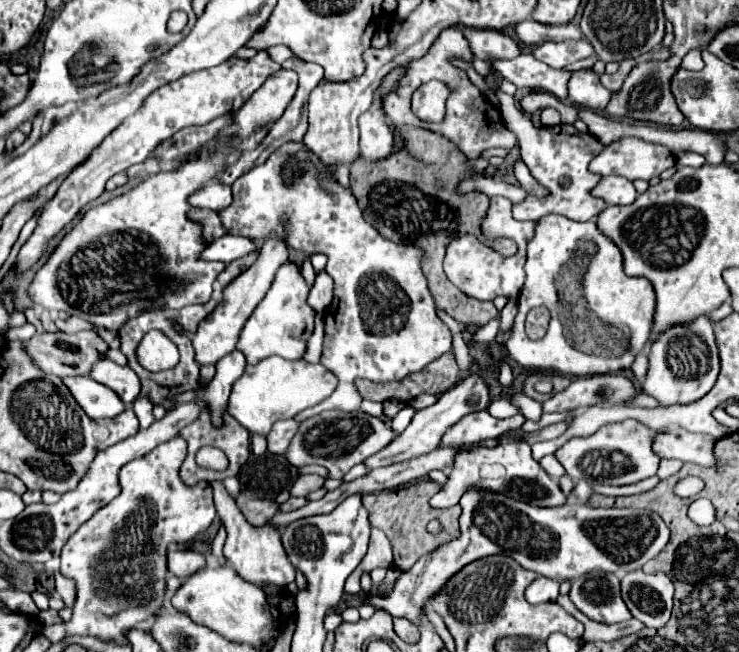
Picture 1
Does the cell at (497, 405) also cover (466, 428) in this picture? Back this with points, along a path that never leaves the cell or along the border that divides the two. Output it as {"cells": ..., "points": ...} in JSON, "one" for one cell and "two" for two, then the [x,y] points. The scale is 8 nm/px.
{"cells":"two","points":[[488,409],[490,416],[493,416],[494,418],[499,418],[500,420],[507,420],[513,418],[514,416],[516,416],[516,414],[519,413]]}

